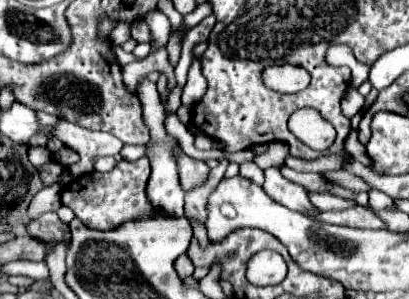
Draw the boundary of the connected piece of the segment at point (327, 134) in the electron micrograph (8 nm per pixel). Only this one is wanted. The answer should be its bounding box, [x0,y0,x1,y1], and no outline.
[289,109,335,151]

